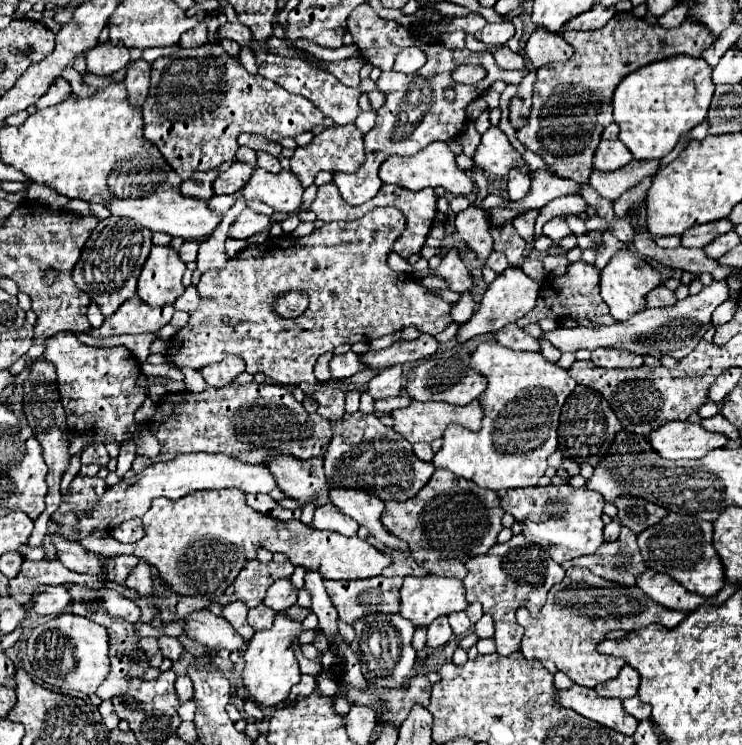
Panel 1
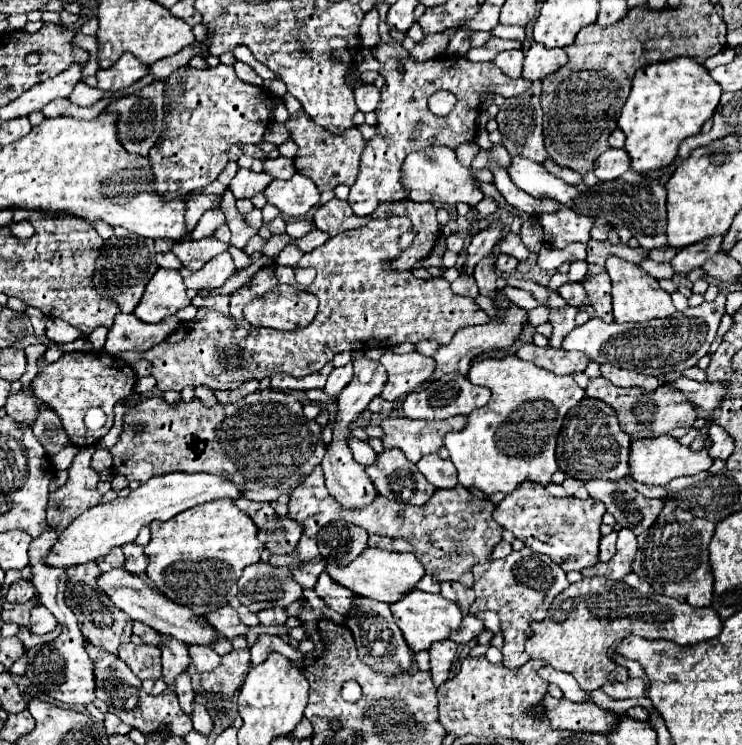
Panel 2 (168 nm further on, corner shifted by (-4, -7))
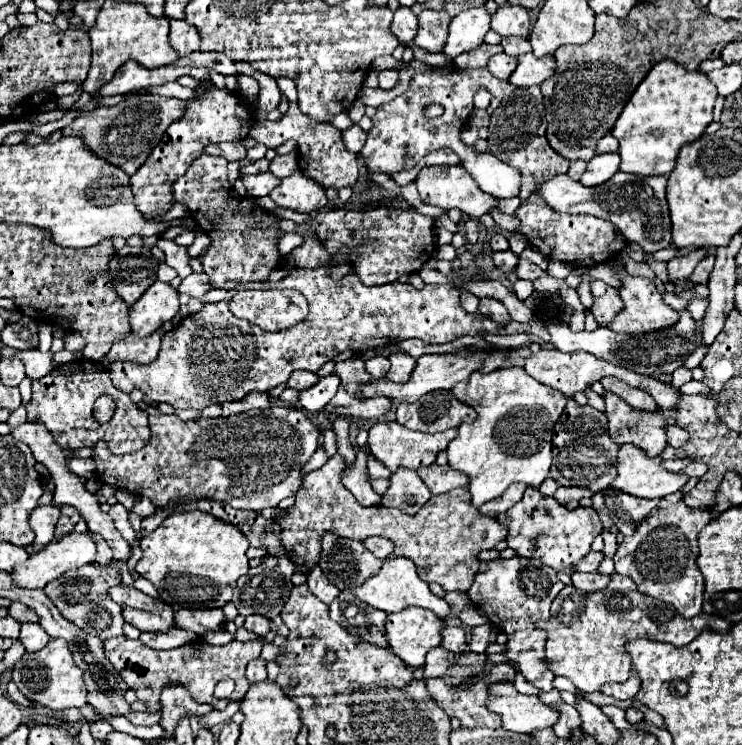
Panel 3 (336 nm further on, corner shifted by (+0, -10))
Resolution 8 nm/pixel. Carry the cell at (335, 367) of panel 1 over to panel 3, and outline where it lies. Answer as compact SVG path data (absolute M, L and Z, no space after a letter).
M336 375L322 377L314 387L300 391L298 407L304 411L310 411L310 413L322 411L330 403L330 399L336 395L338 385L340 385L340 379L336 379Z

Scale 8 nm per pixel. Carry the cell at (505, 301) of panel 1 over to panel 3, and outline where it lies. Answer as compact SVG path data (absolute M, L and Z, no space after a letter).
M482 349L472 351L472 355L468 359L466 357L458 357L458 355L422 355L418 359L418 365L416 365L412 377L406 383L392 383L386 377L384 379L372 379L364 387L360 387L360 395L362 395L362 399L370 399L370 397L376 397L376 395L384 395L388 399L398 399L398 401L404 401L404 403L414 403L422 395L426 395L430 391L436 391L436 389L452 389L458 381L468 379L472 371L476 371L478 367L482 367L482 363L484 363L486 357L488 357L488 351L482 351Z

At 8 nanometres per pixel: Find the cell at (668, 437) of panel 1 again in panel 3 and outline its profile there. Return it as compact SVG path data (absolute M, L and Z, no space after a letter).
M620 447L616 459L618 475L610 487L640 499L662 499L680 491L688 477L664 471L660 463L660 457L648 459L642 451L636 451L636 447Z

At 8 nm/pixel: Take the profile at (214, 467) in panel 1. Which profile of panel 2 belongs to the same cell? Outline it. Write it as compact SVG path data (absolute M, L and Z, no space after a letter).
M168 472L162 476L154 476L146 484L132 490L126 498L116 498L108 504L96 504L88 508L84 514L80 514L80 518L72 520L72 524L58 536L54 548L46 558L46 564L58 566L58 568L70 568L74 564L92 562L98 556L108 554L116 546L134 542L140 528L148 526L152 520L168 520L192 506L222 500L222 498L236 500L240 496L242 496L242 490L238 490L236 484L216 474Z

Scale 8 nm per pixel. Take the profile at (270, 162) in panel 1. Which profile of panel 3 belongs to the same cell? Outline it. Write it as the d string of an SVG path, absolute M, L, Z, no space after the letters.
M296 153L278 155L278 157L270 163L270 173L274 173L278 179L284 179L284 177L292 175L296 169L298 169L298 155L296 155Z

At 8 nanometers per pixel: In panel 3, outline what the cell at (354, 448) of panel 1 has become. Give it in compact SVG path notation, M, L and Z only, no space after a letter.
M402 469L390 477L390 489L382 497L382 505L396 507L408 515L416 515L430 497L432 493L420 481L416 471Z

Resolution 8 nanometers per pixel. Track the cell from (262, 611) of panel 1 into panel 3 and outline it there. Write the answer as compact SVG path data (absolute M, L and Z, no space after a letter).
M256 659L252 663L248 663L246 667L246 679L250 683L260 683L266 679L266 663L262 659Z

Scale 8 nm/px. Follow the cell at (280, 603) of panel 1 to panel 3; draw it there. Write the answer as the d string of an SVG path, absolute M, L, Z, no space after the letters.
M248 615L244 627L246 627L248 631L264 637L264 635L270 631L270 621L268 621L266 617L262 617L262 615Z

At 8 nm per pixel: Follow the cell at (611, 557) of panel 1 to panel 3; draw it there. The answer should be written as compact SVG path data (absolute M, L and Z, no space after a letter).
M572 573L572 585L584 591L602 591L610 583L610 577L600 573Z

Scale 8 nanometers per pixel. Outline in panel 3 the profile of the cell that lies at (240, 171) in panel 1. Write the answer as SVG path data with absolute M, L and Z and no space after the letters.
M260 173L260 175L244 175L242 183L246 187L246 191L252 197L264 197L268 195L274 187L280 185L280 179L274 177L272 173Z

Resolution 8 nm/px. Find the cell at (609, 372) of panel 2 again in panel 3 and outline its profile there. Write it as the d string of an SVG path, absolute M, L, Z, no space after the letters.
M602 379L600 383L604 385L606 391L616 393L620 399L624 399L634 409L640 409L640 411L656 411L658 409L656 401L646 391L640 391L636 387L628 387L626 383L620 383L620 379Z

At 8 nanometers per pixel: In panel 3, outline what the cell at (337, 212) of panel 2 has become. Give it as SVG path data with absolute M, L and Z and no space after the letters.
M376 207L370 211L318 211L312 219L316 237L330 255L348 247L348 253L358 255L358 267L354 269L360 281L368 287L386 285L398 281L402 275L418 273L426 261L436 255L436 241L432 231L432 217L418 211L402 211L394 207Z

